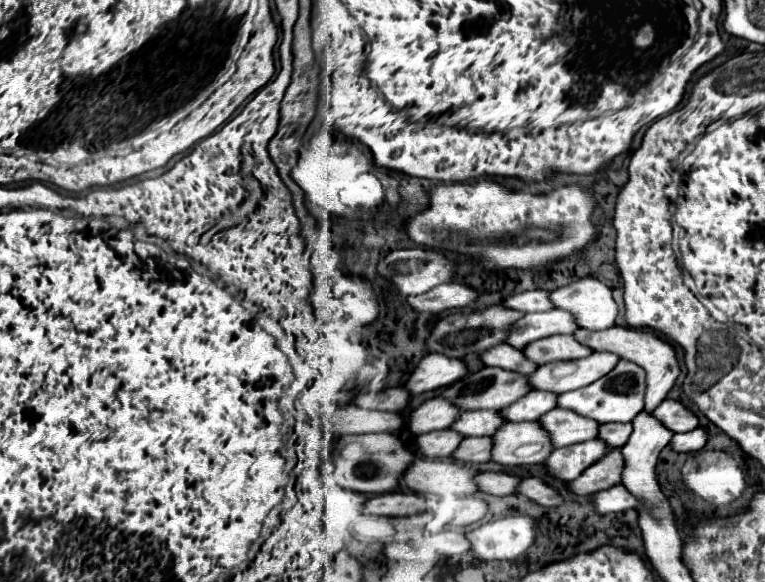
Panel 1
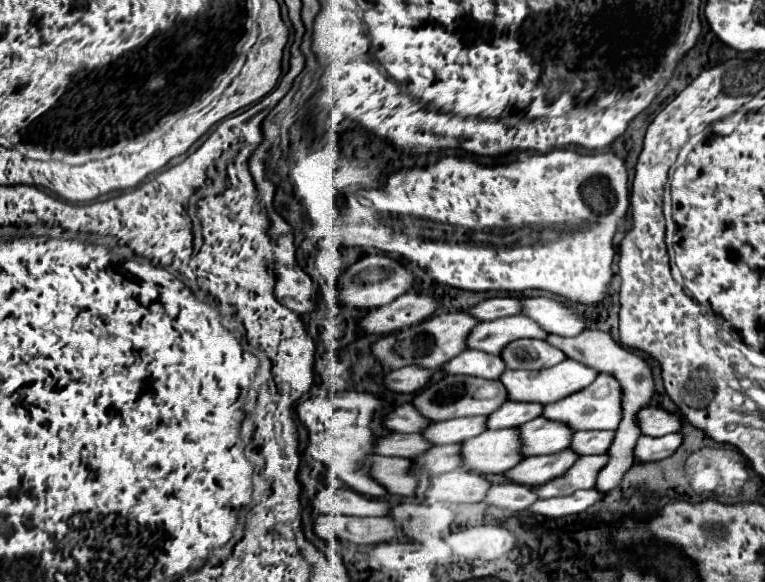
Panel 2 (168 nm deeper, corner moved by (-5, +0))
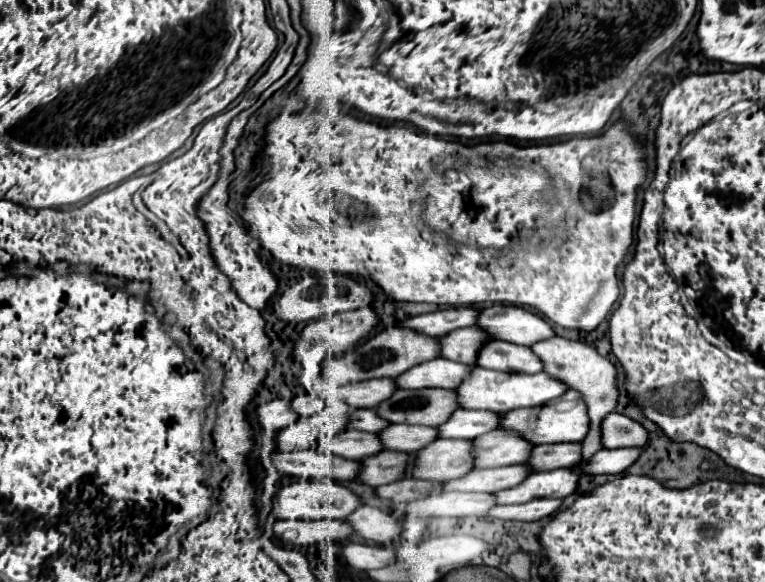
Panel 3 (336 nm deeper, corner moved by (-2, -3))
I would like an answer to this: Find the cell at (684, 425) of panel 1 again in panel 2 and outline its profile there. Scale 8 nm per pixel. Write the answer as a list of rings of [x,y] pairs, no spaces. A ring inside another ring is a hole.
[[[647,406],[637,414],[637,418],[639,418],[639,428],[645,436],[665,436],[681,430],[681,418],[663,408]]]

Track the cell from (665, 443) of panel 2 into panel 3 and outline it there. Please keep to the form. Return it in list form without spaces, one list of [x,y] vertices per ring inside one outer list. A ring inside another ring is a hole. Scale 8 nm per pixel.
[[[600,449],[592,459],[582,459],[576,467],[584,475],[620,475],[640,455],[640,449]]]

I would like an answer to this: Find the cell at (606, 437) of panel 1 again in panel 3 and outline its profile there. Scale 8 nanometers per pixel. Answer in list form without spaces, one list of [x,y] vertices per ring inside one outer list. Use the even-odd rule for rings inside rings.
[[[556,443],[556,445],[536,445],[528,459],[528,467],[536,467],[536,471],[550,471],[560,467],[576,465],[580,455],[580,443]]]

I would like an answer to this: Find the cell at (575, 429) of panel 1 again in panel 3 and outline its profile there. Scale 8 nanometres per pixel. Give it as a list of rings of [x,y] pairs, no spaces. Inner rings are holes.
[[[500,429],[490,431],[488,435],[478,435],[472,445],[472,459],[476,459],[474,469],[526,463],[534,447],[532,443],[524,443],[520,435]]]

